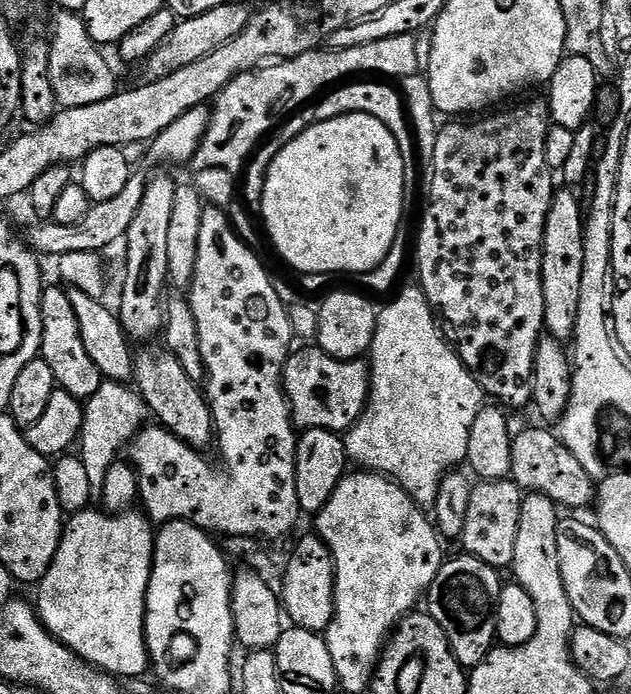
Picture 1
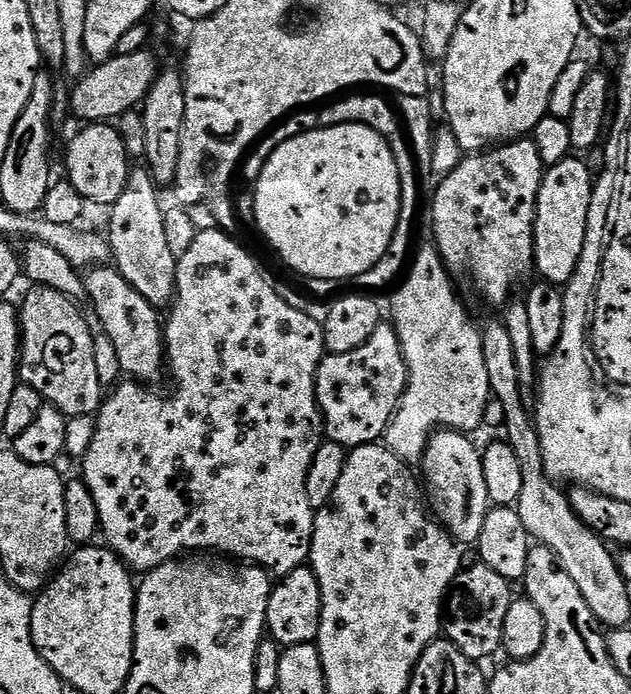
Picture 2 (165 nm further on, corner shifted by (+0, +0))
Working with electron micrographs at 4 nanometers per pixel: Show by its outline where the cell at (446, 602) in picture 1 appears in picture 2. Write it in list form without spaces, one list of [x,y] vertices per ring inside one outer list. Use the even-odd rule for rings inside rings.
[[[479,562],[473,564],[473,568],[465,567],[461,570],[452,583],[446,597],[446,611],[442,616],[442,632],[451,644],[458,646],[458,650],[466,654],[466,658],[484,662],[487,656],[501,651],[504,642],[502,626],[506,626],[506,610],[510,610],[514,593],[512,593],[513,585],[506,578],[502,578],[502,574],[494,574],[494,570],[490,570],[485,564]]]

